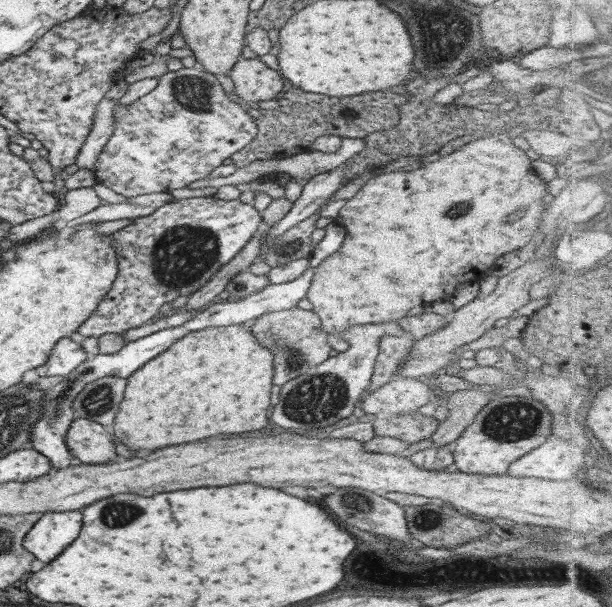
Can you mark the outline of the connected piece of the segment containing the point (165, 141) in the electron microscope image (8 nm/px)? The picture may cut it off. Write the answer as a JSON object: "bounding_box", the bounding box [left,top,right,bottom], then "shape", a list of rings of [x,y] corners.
{"bounding_box":[94,63,258,198],"shape":[[[185,63],[176,71],[164,71],[157,85],[146,94],[138,97],[125,107],[115,105],[114,128],[103,149],[97,154],[94,163],[96,183],[101,183],[117,195],[125,198],[150,193],[170,193],[171,190],[204,178],[223,159],[245,147],[258,129],[251,117],[236,102],[230,102],[219,81],[211,73],[198,66]]]}

